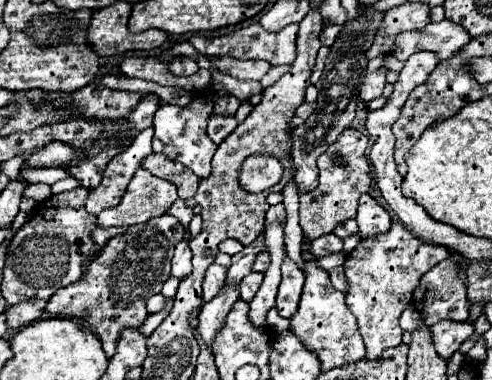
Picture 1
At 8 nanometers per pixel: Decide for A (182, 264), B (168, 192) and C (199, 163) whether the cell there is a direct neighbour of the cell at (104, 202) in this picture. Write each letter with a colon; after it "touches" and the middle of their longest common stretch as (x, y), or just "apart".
A: apart
B: touches (122, 195)
C: touches (151, 140)

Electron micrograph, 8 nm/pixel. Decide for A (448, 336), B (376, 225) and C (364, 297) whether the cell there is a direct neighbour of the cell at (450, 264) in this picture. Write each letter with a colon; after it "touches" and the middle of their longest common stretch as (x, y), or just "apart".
A: touches (449, 319)
B: apart
C: touches (428, 271)

